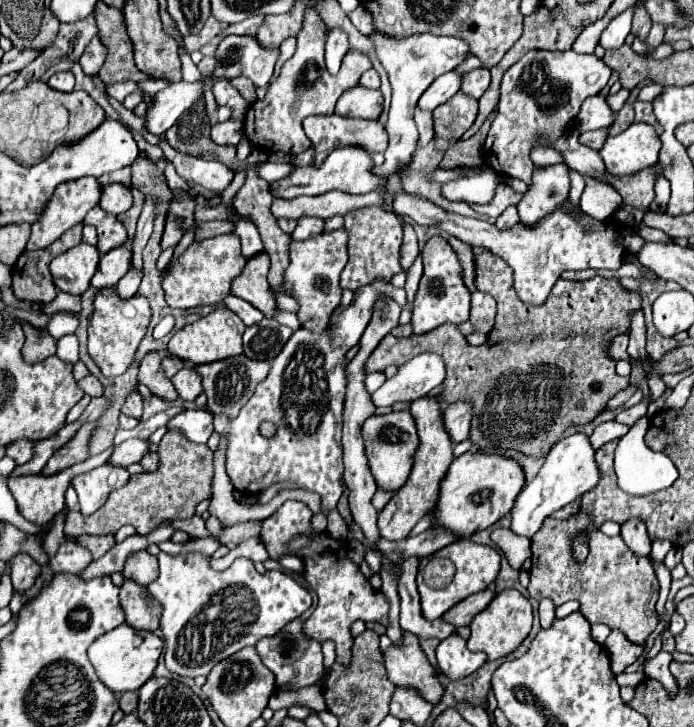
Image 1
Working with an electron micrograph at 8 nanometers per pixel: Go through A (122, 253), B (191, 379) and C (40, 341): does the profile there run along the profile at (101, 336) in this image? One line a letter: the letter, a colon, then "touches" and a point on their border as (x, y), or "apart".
A: touches (106, 286)
B: apart
C: apart

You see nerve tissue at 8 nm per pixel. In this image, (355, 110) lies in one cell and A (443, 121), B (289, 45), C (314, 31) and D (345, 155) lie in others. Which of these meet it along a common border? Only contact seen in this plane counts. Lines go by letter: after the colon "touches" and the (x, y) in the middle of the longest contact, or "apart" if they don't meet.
A: apart
B: apart
C: touches (342, 94)
D: apart

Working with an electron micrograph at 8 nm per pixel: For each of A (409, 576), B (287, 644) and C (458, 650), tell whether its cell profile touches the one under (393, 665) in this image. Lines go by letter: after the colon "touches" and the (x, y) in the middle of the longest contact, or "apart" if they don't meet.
A: touches (412, 633)
B: apart
C: touches (439, 673)

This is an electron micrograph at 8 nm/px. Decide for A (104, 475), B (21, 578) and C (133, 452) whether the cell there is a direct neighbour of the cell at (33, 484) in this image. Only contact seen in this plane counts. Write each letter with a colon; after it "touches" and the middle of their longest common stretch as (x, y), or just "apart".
A: touches (85, 471)
B: apart
C: touches (111, 453)

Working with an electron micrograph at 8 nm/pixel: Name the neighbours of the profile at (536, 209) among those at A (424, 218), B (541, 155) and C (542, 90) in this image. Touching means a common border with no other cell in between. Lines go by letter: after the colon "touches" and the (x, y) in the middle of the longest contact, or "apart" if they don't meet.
A: touches (540, 220)
B: touches (551, 164)
C: touches (532, 176)

